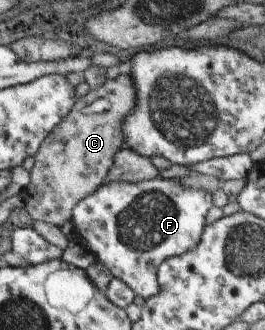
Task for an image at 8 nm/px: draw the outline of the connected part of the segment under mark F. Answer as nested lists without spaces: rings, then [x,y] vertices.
[[[157,177],[140,183],[109,181],[75,205],[71,221],[77,240],[96,256],[96,260],[110,272],[111,277],[120,278],[137,296],[148,299],[160,291],[156,272],[161,262],[182,255],[198,245],[204,231],[205,215],[211,206],[210,192],[186,188],[180,185],[179,180]]]

